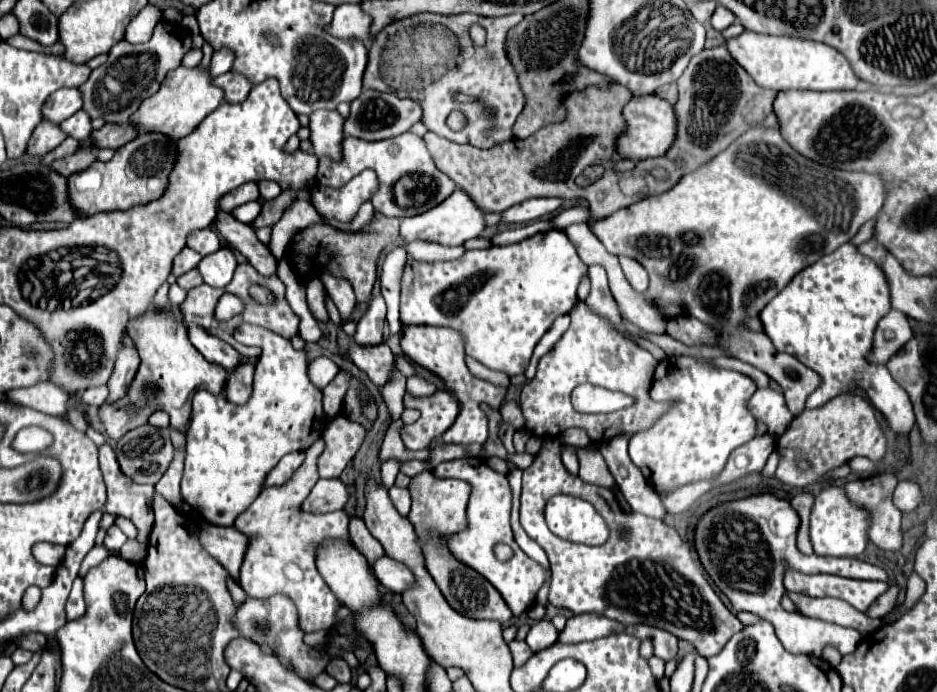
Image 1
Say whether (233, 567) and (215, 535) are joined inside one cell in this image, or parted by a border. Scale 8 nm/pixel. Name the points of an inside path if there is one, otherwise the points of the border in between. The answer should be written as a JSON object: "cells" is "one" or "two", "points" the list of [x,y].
{"cells":"one","points":[[229,566]]}

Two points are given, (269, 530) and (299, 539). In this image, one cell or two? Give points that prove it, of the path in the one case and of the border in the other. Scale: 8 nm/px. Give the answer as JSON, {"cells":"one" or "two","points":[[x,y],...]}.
{"cells":"one","points":[[270,538]]}

